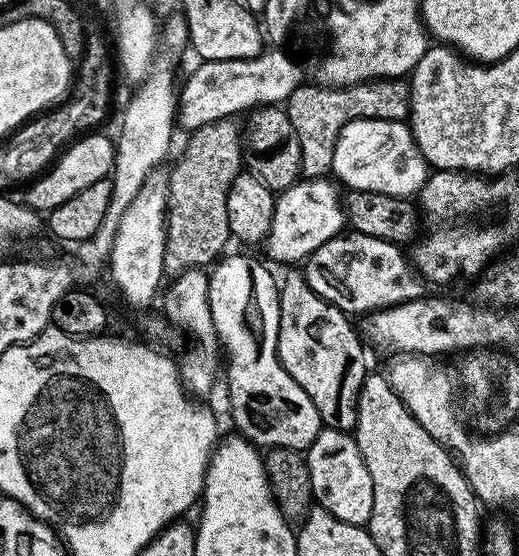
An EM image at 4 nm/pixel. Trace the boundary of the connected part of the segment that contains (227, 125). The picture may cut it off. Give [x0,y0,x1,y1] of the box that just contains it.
[164,118,244,277]

